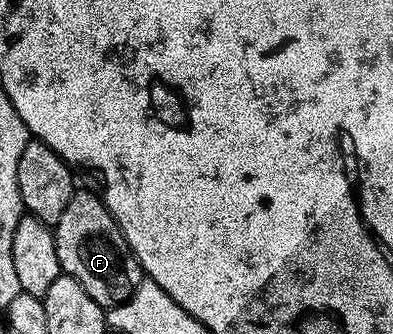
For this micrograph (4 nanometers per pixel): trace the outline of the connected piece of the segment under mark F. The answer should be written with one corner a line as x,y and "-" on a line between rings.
75,192
69,199
69,207
65,207
61,219
53,226
53,232
60,270
68,277
77,278
81,287
89,291
89,299
96,301
105,311
126,306
131,296
137,291
137,287
145,279
145,274
141,263
133,255
121,227
105,207
102,196
98,192

